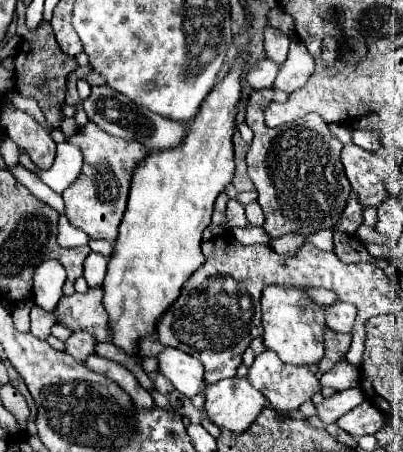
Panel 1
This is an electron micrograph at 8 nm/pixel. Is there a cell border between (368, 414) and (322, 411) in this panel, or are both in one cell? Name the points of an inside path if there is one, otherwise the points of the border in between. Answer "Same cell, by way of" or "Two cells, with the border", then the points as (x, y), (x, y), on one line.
Two cells, with the border (336, 423), (339, 418), (342, 418), (347, 412), (354, 410), (366, 399)

